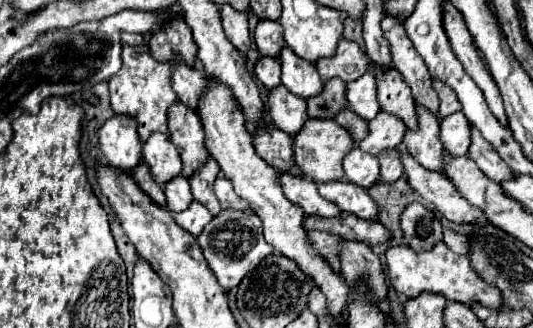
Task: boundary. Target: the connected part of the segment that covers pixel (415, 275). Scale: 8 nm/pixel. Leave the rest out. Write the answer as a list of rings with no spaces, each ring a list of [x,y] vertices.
[[[436,242],[432,250],[422,252],[422,254],[416,254],[414,250],[410,250],[410,246],[390,246],[386,250],[386,268],[388,268],[386,276],[392,284],[392,288],[406,298],[414,298],[422,290],[428,290],[428,292],[446,296],[446,300],[450,300],[450,302],[470,304],[476,300],[488,308],[502,306],[502,302],[500,302],[502,296],[498,294],[498,290],[492,284],[486,284],[482,278],[478,278],[470,270],[468,256],[454,254],[444,242]]]

